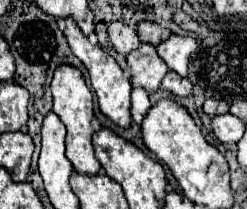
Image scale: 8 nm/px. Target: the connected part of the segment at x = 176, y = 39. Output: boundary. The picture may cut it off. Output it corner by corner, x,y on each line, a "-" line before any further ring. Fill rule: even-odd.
170,35
170,39
166,39
164,43
158,45
158,55
168,65
170,71
178,73
180,77
186,77
190,55
196,49
198,49
198,43
196,43
194,37

